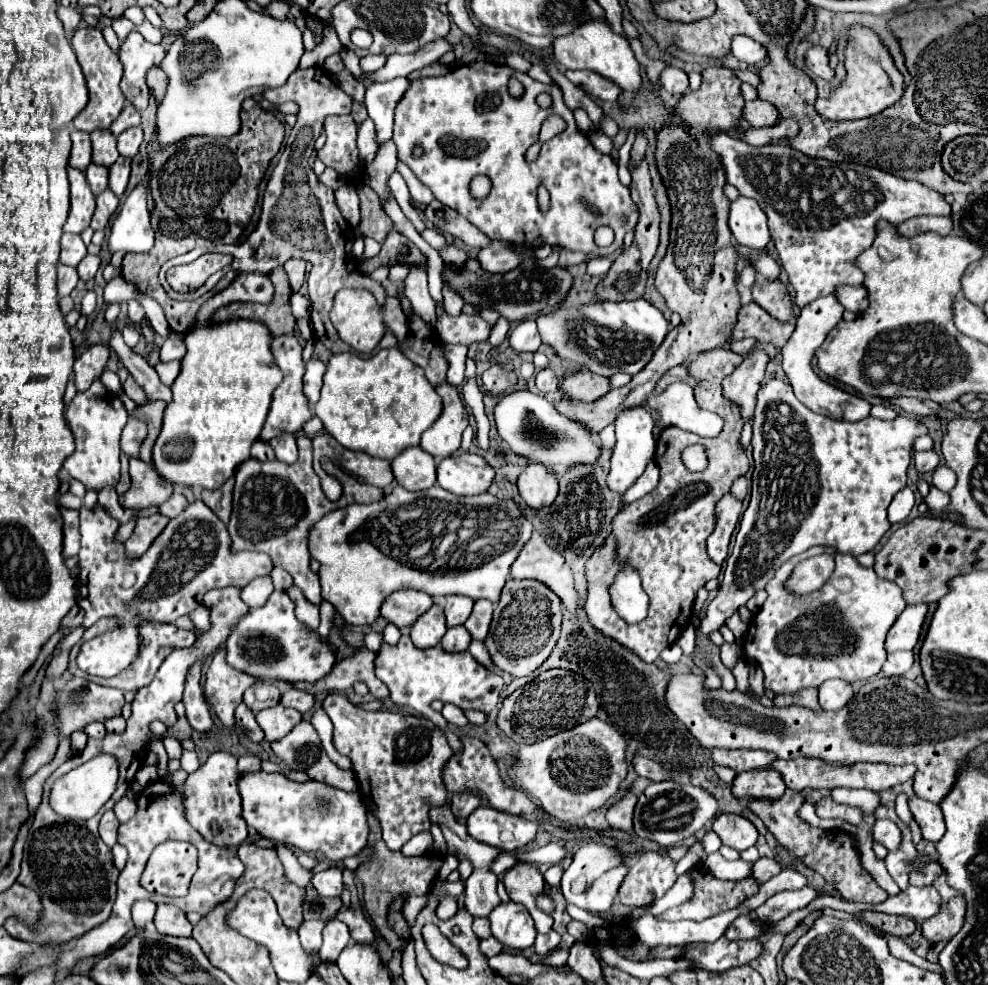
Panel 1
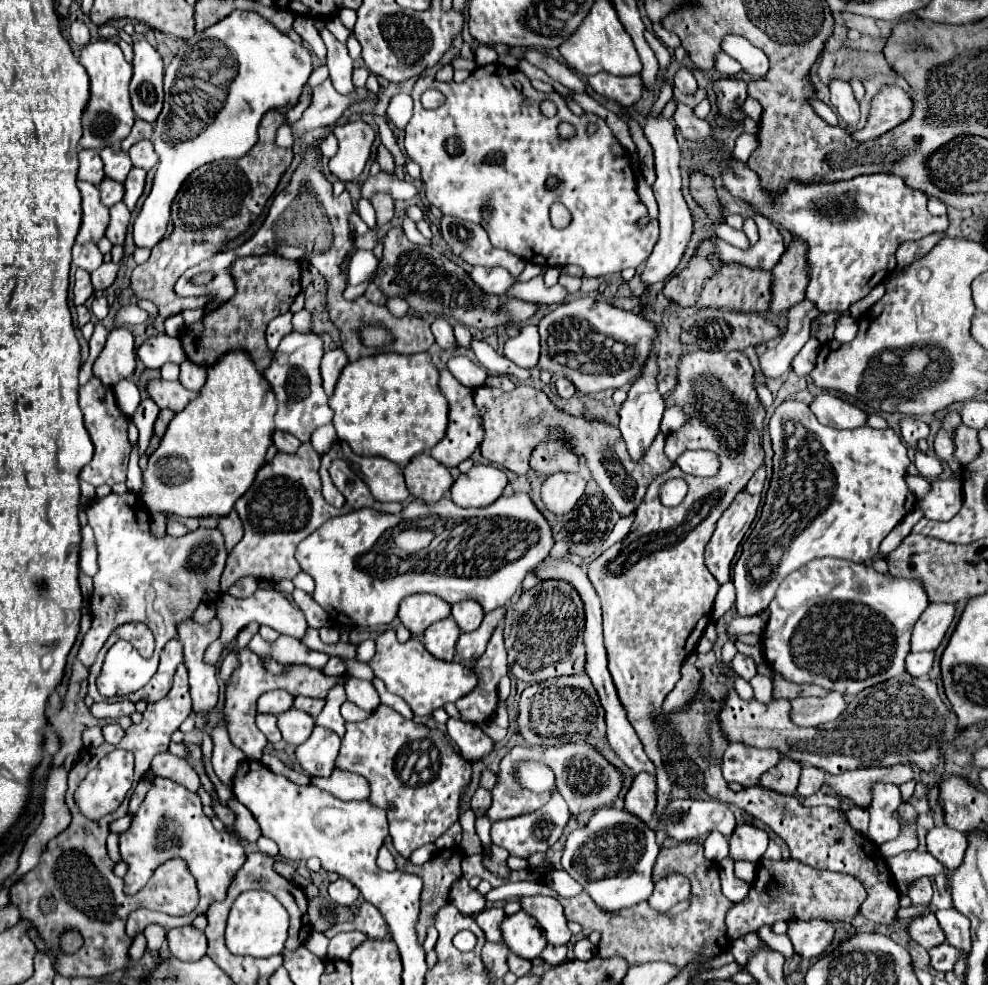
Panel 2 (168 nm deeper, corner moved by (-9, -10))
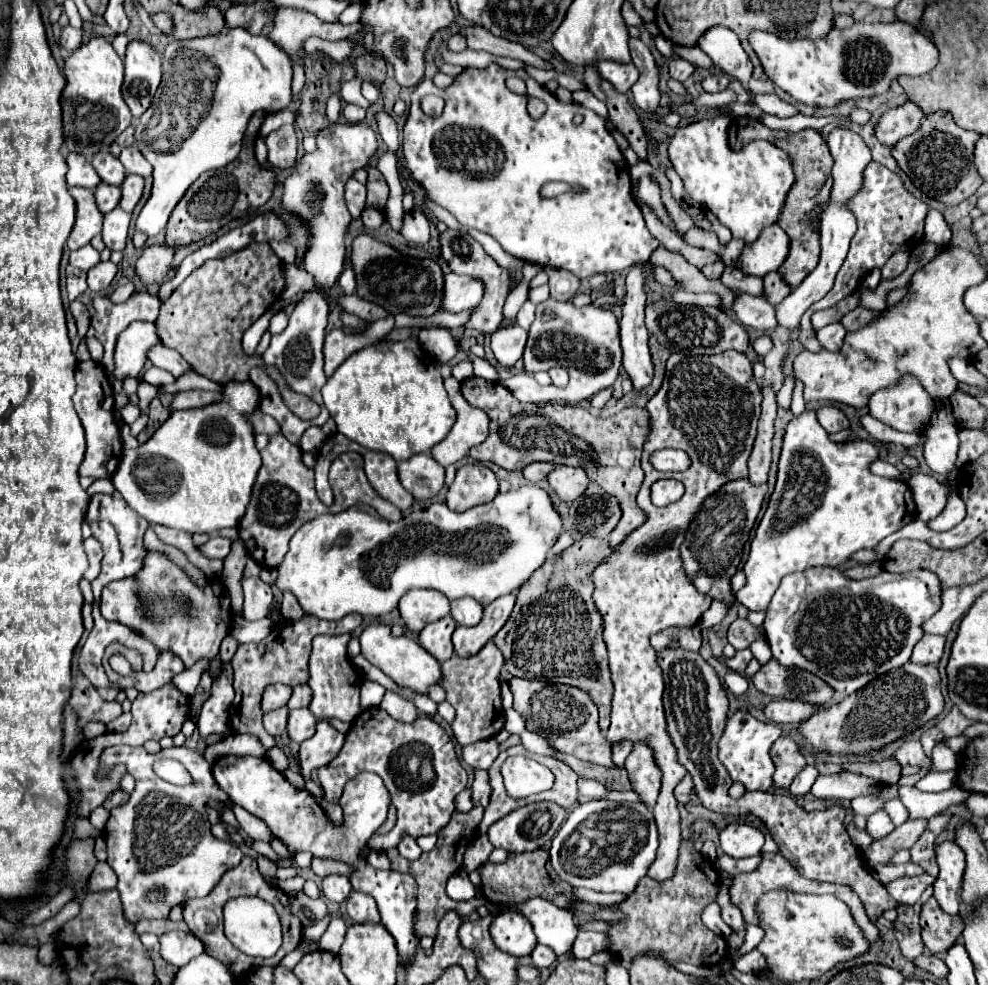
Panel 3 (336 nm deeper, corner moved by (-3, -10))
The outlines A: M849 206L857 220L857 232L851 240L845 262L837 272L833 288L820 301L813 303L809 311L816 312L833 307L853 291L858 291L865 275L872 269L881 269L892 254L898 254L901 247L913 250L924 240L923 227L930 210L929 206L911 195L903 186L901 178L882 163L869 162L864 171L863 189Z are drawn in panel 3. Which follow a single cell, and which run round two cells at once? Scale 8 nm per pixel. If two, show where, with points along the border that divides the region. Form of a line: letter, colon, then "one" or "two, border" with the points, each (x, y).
A: one

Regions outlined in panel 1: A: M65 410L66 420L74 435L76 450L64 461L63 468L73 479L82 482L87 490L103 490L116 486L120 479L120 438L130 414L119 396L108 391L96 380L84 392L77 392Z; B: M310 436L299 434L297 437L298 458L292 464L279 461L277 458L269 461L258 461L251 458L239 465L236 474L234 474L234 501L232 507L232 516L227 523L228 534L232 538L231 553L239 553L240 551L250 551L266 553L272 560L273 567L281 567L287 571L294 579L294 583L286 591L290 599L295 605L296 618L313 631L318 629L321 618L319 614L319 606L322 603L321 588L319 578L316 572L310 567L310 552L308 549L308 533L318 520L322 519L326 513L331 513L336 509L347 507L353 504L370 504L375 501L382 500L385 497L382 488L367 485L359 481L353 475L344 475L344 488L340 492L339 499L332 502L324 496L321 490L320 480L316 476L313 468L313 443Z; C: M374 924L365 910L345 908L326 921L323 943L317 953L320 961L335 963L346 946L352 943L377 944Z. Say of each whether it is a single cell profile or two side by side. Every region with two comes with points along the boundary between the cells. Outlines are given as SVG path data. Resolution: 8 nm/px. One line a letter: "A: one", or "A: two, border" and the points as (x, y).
A: one
B: two, border (293, 585), (300, 590), (307, 600), (318, 606)
C: two, border (334, 917), (341, 920), (347, 926), (352, 942)

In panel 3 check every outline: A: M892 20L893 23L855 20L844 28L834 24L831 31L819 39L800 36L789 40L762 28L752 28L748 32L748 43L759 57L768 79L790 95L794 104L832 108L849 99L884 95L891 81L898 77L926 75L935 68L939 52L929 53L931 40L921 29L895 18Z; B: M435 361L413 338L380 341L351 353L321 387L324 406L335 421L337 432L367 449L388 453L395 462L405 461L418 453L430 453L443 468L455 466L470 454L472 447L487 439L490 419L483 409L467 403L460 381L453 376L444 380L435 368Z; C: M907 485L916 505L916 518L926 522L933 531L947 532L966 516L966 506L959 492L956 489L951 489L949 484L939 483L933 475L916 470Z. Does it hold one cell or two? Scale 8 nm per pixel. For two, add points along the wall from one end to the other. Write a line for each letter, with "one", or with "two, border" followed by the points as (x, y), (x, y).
A: one
B: two, border (444, 380), (448, 401), (454, 409), (456, 418), (446, 435), (430, 452)
C: two, border (951, 489), (947, 493), (943, 509), (926, 522)

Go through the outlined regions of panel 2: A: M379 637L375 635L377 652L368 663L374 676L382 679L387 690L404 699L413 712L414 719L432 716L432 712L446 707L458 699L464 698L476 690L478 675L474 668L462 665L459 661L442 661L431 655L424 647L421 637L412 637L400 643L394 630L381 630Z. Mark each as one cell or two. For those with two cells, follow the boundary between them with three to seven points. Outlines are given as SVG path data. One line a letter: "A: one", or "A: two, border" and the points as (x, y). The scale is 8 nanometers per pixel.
A: one

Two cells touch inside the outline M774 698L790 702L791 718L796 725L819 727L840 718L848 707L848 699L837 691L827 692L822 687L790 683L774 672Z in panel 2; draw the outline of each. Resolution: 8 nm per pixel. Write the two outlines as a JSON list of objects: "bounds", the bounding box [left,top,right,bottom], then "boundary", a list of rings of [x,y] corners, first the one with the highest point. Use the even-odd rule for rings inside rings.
[{"bounds":[772,672,827,702],"boundary":[[[776,672],[773,673],[772,681],[773,696],[777,699],[790,702],[793,701],[793,699],[800,698],[801,696],[827,696],[826,689],[823,689],[822,687],[790,683],[789,681],[785,680],[785,678],[782,678],[782,675],[778,675]]]},{"bounds":[790,691,848,727],"boundary":[[[837,691],[827,692],[827,696],[811,696],[790,701],[791,718],[796,725],[819,727],[840,718],[848,707],[848,699]]]}]

